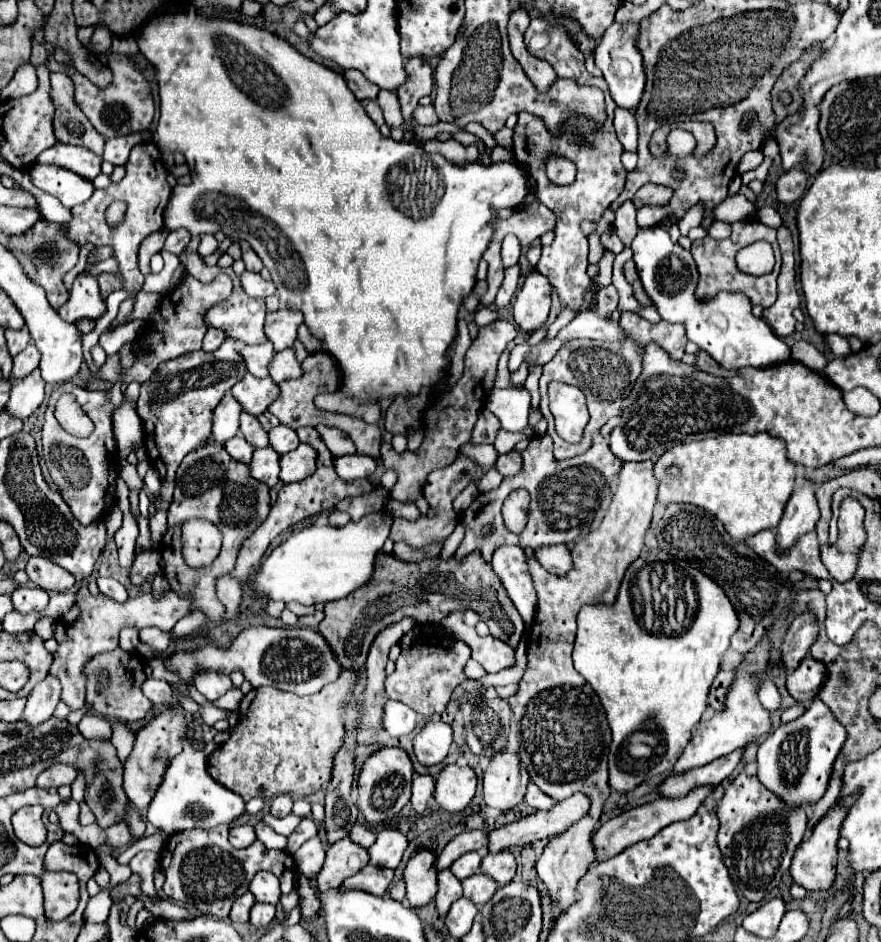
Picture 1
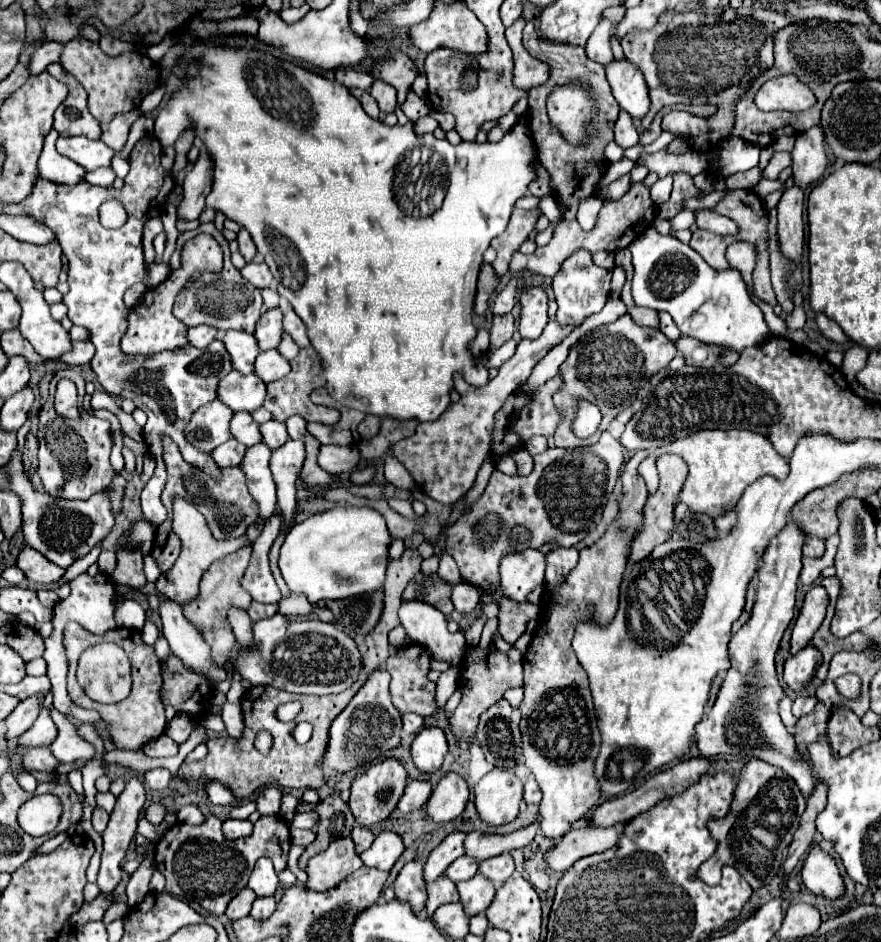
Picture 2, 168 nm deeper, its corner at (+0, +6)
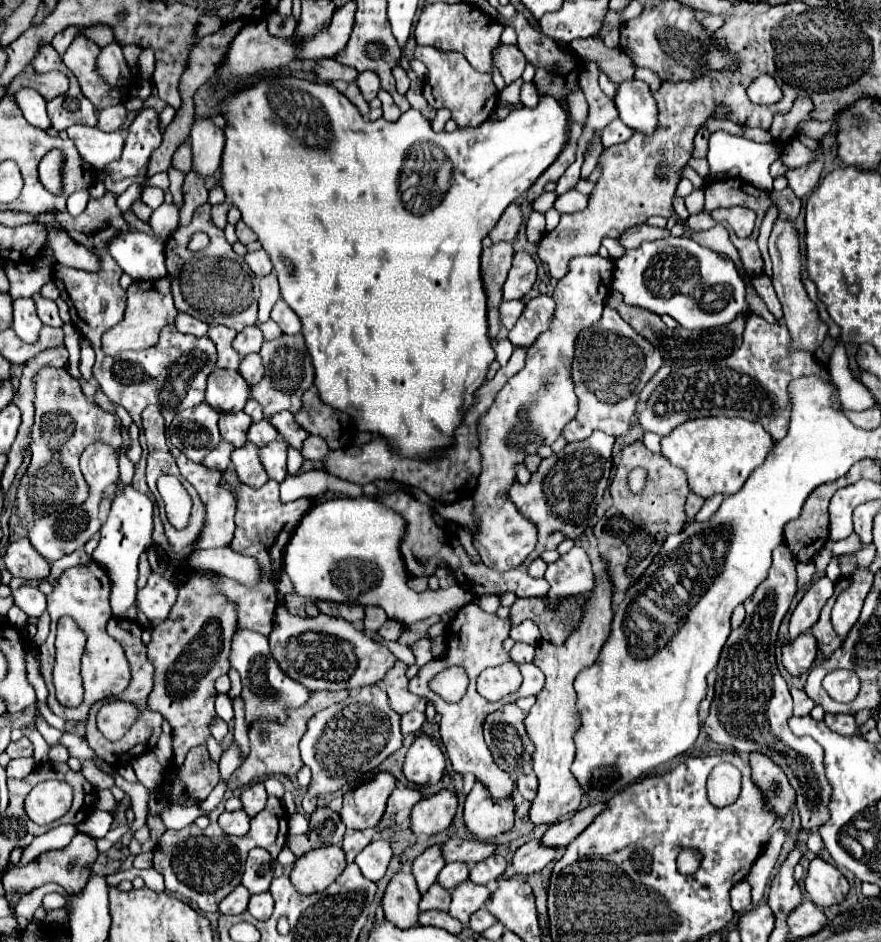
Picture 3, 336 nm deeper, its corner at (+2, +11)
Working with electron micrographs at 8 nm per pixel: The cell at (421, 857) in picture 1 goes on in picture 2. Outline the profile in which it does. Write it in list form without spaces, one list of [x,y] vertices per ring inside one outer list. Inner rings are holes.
[[[421,862],[405,864],[393,886],[395,886],[395,898],[401,902],[409,902],[417,914],[425,908],[427,892],[425,892],[423,864]]]

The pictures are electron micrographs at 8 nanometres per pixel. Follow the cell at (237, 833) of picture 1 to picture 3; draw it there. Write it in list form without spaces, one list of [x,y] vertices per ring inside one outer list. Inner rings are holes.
[[[223,811],[219,815],[219,827],[227,835],[245,835],[249,831],[249,815],[245,811]]]

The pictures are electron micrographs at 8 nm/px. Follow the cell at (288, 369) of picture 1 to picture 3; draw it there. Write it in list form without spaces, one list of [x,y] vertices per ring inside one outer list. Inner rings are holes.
[[[259,353],[245,355],[243,361],[241,361],[241,367],[239,367],[239,373],[245,377],[247,383],[251,383],[251,385],[259,383],[263,379],[263,375],[265,375],[265,367],[263,367],[261,355]]]

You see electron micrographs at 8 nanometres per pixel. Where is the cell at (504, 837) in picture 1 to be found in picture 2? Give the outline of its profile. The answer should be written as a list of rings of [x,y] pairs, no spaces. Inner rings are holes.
[[[535,822],[523,830],[517,830],[513,834],[507,834],[507,836],[489,836],[489,834],[481,834],[481,832],[471,832],[471,834],[467,834],[467,838],[463,842],[465,854],[475,858],[477,862],[481,862],[481,860],[499,856],[503,852],[511,852],[511,850],[527,846],[535,838],[537,830],[539,830],[539,822]]]

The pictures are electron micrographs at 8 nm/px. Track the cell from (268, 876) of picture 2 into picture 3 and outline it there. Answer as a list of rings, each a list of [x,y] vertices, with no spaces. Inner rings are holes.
[[[251,849],[241,883],[251,893],[265,893],[273,879],[273,867],[275,867],[273,857],[265,849]]]

